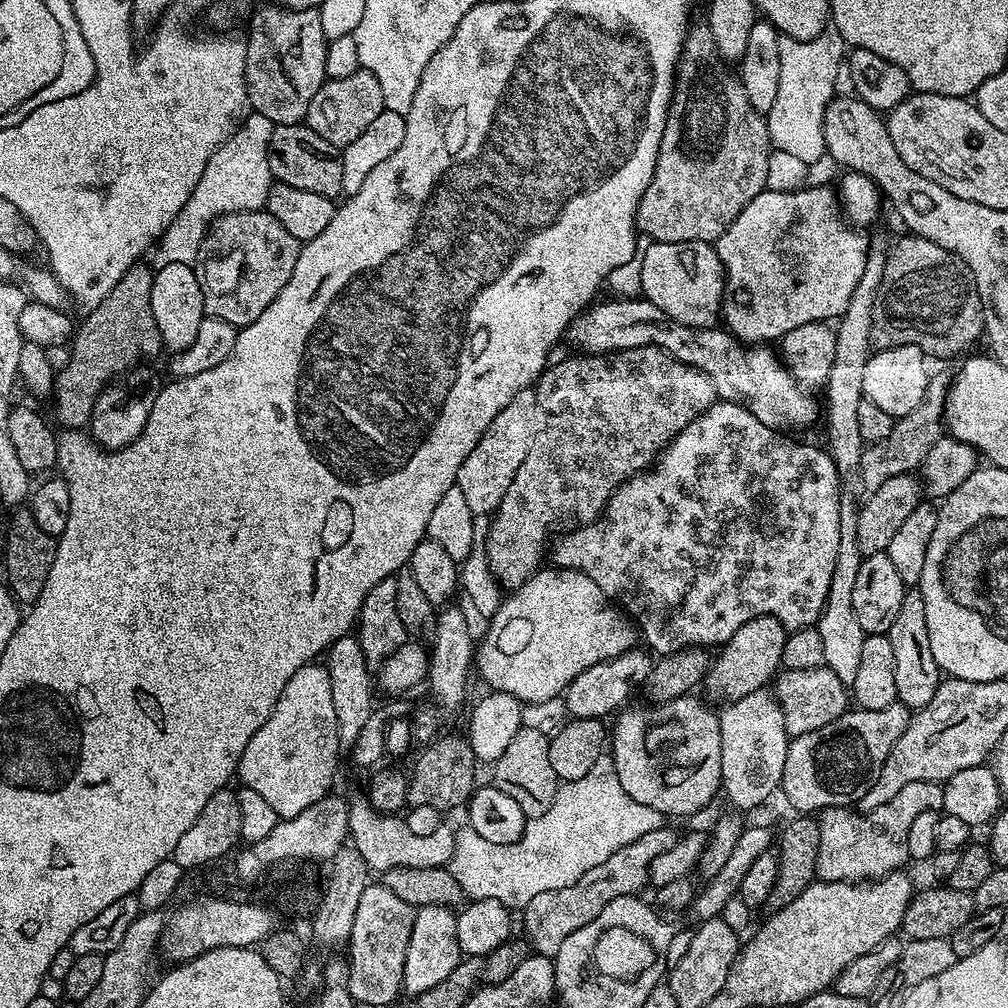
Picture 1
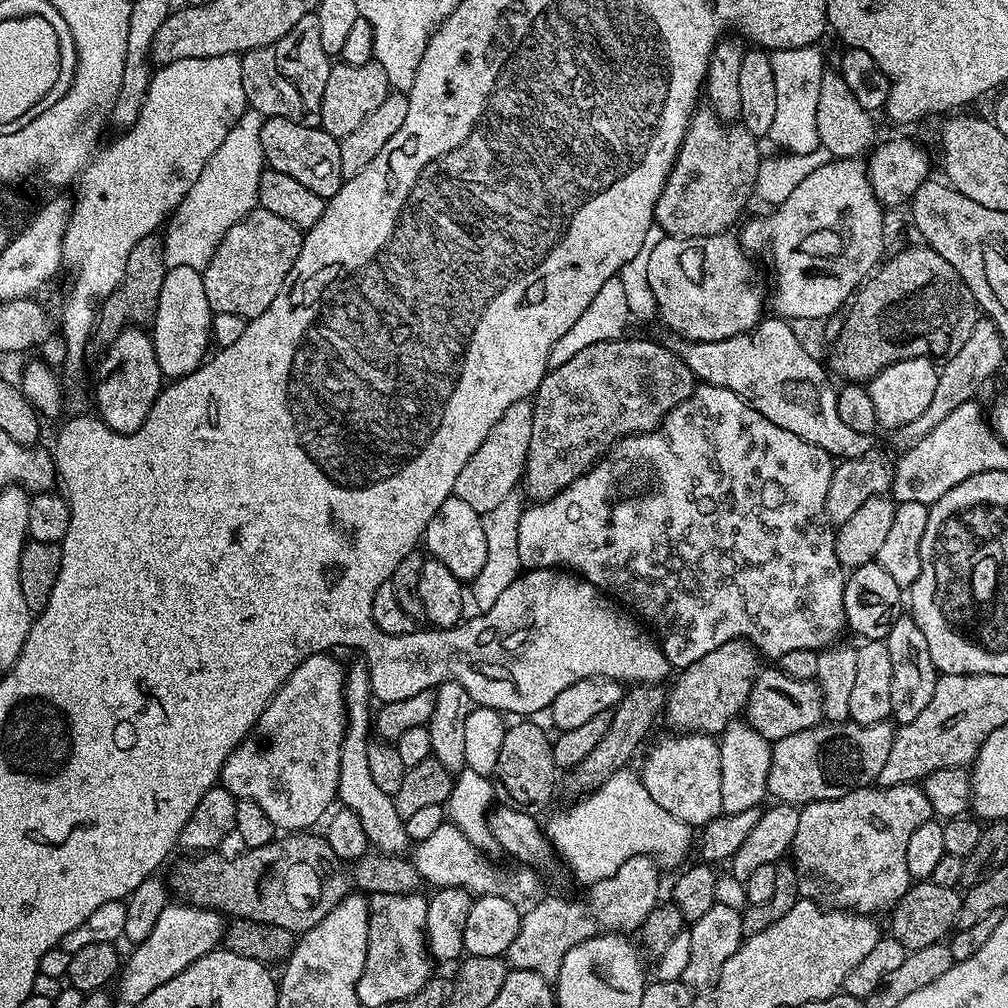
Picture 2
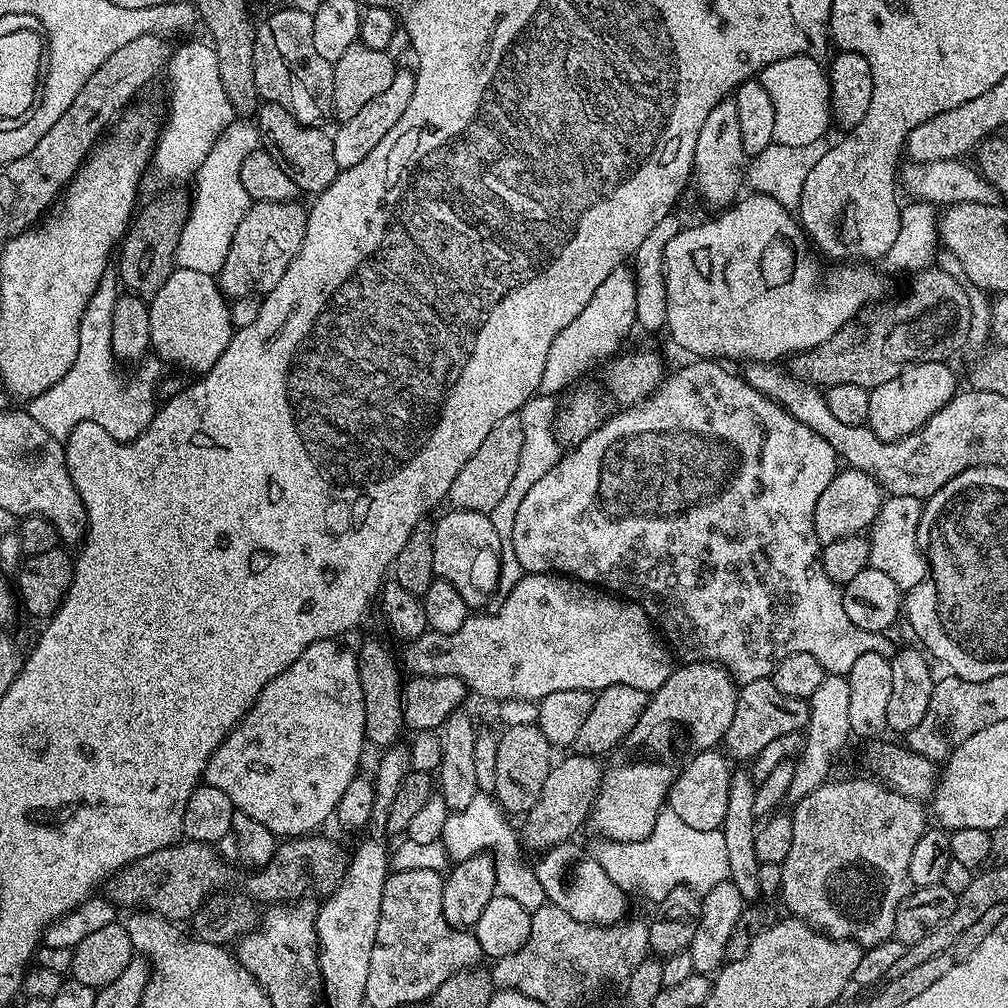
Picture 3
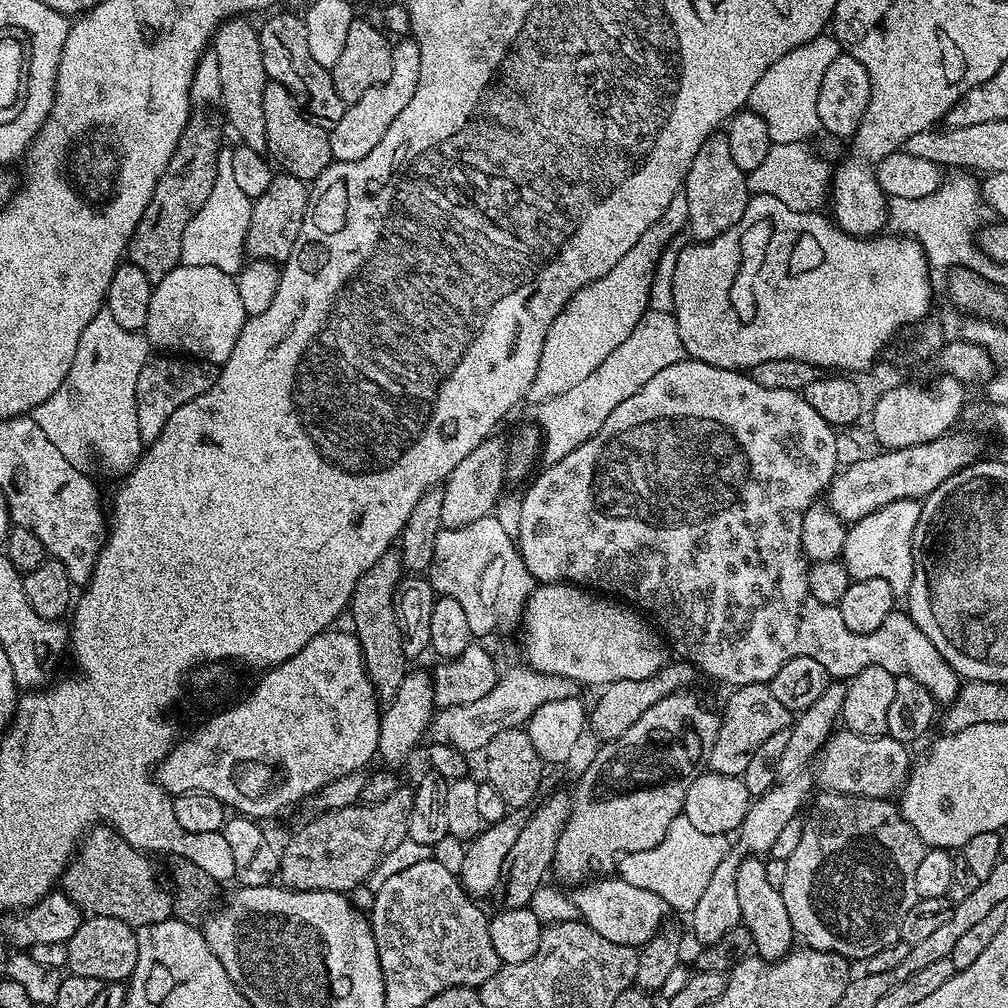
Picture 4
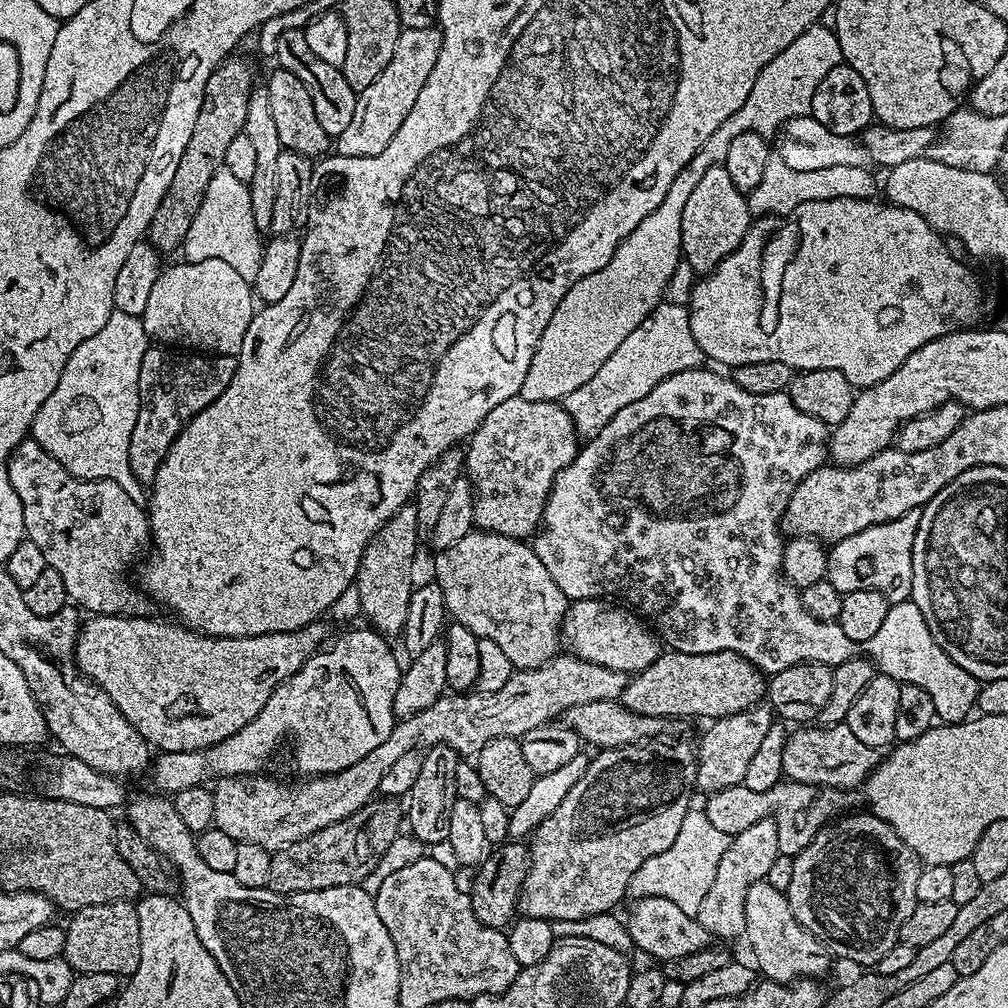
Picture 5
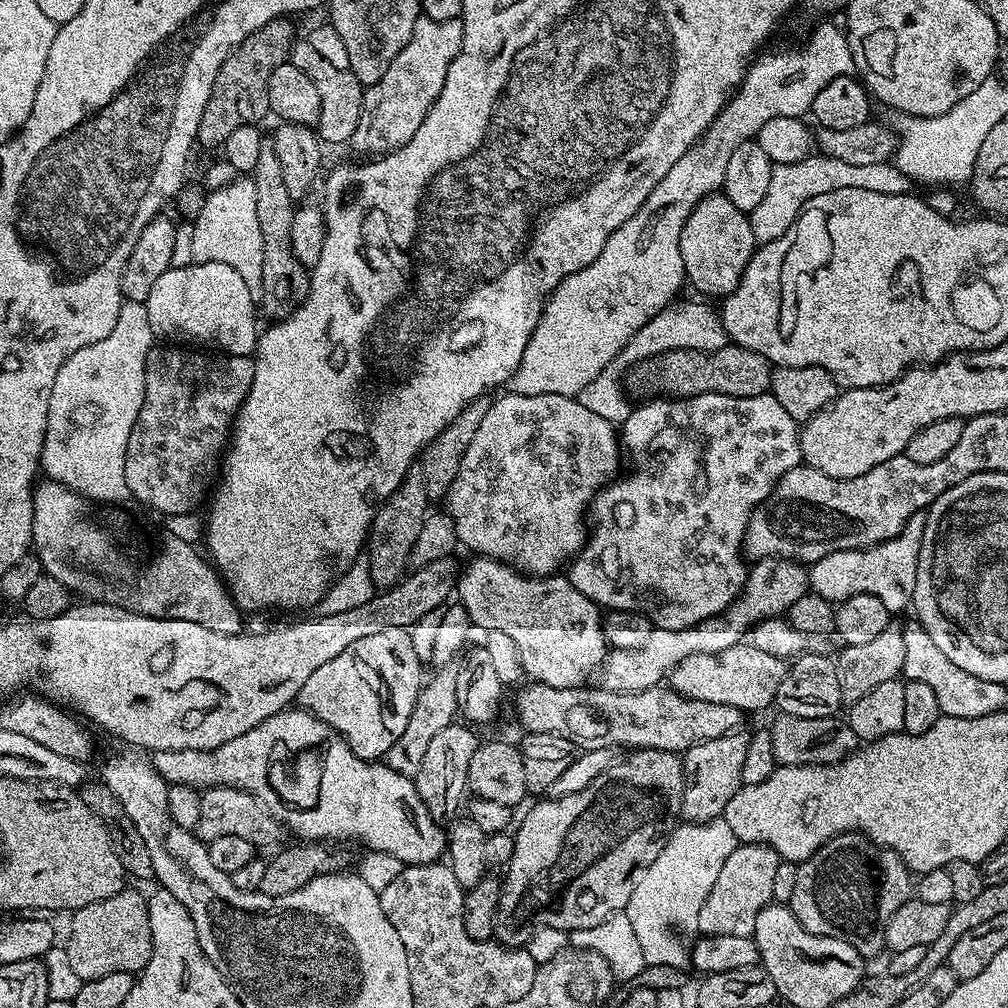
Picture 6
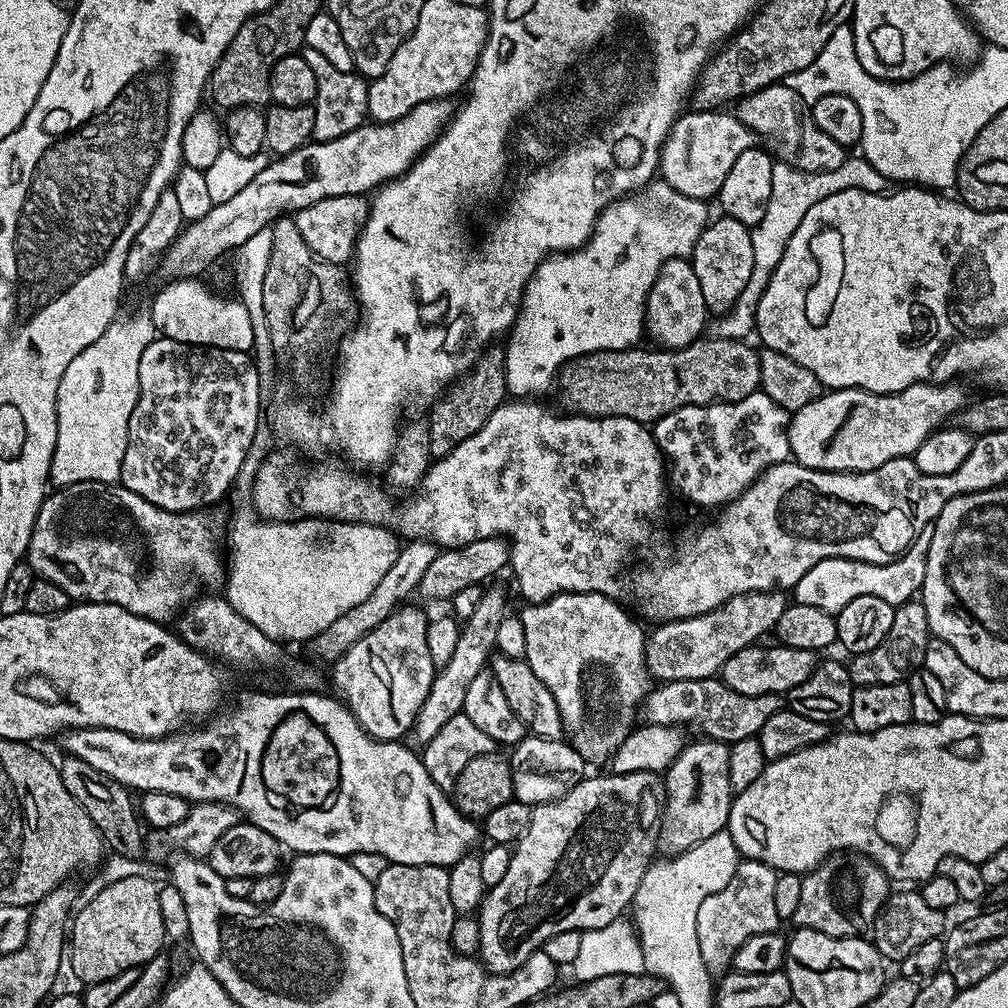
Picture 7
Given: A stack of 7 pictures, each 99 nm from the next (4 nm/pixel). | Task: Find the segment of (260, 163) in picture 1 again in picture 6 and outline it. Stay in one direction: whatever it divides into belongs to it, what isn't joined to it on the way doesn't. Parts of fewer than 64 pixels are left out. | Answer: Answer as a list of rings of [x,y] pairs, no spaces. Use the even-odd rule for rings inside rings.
[[[232,178],[220,188],[207,193],[204,205],[192,228],[192,256],[195,263],[226,262],[242,274],[246,286],[256,294],[262,286],[262,230],[258,226],[258,210],[254,203],[251,179]]]

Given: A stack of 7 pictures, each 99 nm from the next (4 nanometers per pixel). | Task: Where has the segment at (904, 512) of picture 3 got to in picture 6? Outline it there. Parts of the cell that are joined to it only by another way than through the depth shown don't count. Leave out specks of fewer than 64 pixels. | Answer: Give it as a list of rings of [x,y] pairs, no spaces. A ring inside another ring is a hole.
[[[915,512],[900,534],[884,544],[858,550],[842,550],[818,558],[808,568],[808,586],[822,598],[839,602],[849,600],[858,594],[870,594],[882,598],[882,606],[890,614],[896,614],[911,605],[916,575],[918,574],[918,554],[924,533],[924,512]]]

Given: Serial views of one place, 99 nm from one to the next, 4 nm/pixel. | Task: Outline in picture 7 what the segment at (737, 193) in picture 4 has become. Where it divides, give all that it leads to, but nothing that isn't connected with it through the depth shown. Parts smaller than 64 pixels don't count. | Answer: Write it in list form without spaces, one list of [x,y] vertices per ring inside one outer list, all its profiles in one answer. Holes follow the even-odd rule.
[[[726,215],[719,219],[705,224],[690,257],[698,286],[702,289],[702,298],[712,314],[723,314],[732,309],[734,302],[738,302],[738,294],[746,290],[746,282],[750,282],[750,273],[754,270],[751,227]]]

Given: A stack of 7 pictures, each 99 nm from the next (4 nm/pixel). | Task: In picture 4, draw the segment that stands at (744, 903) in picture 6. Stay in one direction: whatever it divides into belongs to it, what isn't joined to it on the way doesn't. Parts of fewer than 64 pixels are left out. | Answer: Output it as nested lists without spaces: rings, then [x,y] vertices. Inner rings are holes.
[[[797,774],[777,779],[776,783],[763,794],[755,797],[749,803],[746,818],[741,822],[738,835],[729,851],[724,853],[722,862],[714,869],[714,875],[706,885],[706,891],[702,898],[698,898],[698,906],[690,913],[692,920],[692,932],[700,939],[700,942],[721,940],[727,932],[741,927],[740,907],[738,906],[738,866],[746,856],[763,857],[771,853],[774,842],[778,842],[778,834],[786,830],[790,821],[797,819],[800,807],[805,807],[809,799],[808,791],[814,788],[814,780],[811,775]],[[808,796],[808,797],[807,797]],[[804,799],[805,804],[804,804]],[[804,804],[804,805],[803,805]],[[740,836],[740,837],[739,837]],[[765,852],[765,853],[764,853]]]

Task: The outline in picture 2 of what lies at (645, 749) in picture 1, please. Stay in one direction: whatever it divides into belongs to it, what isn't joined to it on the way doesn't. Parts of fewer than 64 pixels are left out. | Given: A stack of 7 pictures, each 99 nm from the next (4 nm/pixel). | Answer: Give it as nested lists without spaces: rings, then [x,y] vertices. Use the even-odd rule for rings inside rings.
[[[686,732],[671,734],[665,740],[660,740],[648,752],[644,760],[644,769],[639,769],[638,775],[644,781],[646,790],[662,810],[670,810],[674,818],[678,818],[689,826],[709,824],[714,817],[722,812],[722,758],[717,737],[703,732]]]

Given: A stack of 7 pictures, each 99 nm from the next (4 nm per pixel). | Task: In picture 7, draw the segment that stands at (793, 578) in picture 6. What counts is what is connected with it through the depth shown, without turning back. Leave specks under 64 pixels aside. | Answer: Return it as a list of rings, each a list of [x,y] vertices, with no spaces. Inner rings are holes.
[[[780,590],[747,592],[730,598],[706,614],[698,614],[686,620],[657,623],[644,646],[645,669],[656,682],[713,679],[720,667],[734,658],[734,654],[738,654],[738,650],[763,641],[763,636],[775,629],[778,618],[782,618],[789,603],[789,597]]]

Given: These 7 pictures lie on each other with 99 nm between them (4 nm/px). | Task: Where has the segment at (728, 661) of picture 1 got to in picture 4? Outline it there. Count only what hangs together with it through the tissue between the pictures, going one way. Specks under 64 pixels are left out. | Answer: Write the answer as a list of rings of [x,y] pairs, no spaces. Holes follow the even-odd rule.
[[[681,690],[656,702],[626,730],[617,740],[607,741],[596,752],[588,769],[580,776],[576,792],[571,793],[572,809],[568,821],[558,834],[558,842],[552,858],[551,875],[564,884],[579,886],[597,874],[604,874],[626,852],[650,850],[666,838],[670,822],[684,811],[686,790],[696,780],[702,766],[707,765],[708,755],[718,738],[721,717],[700,704],[695,691]]]

